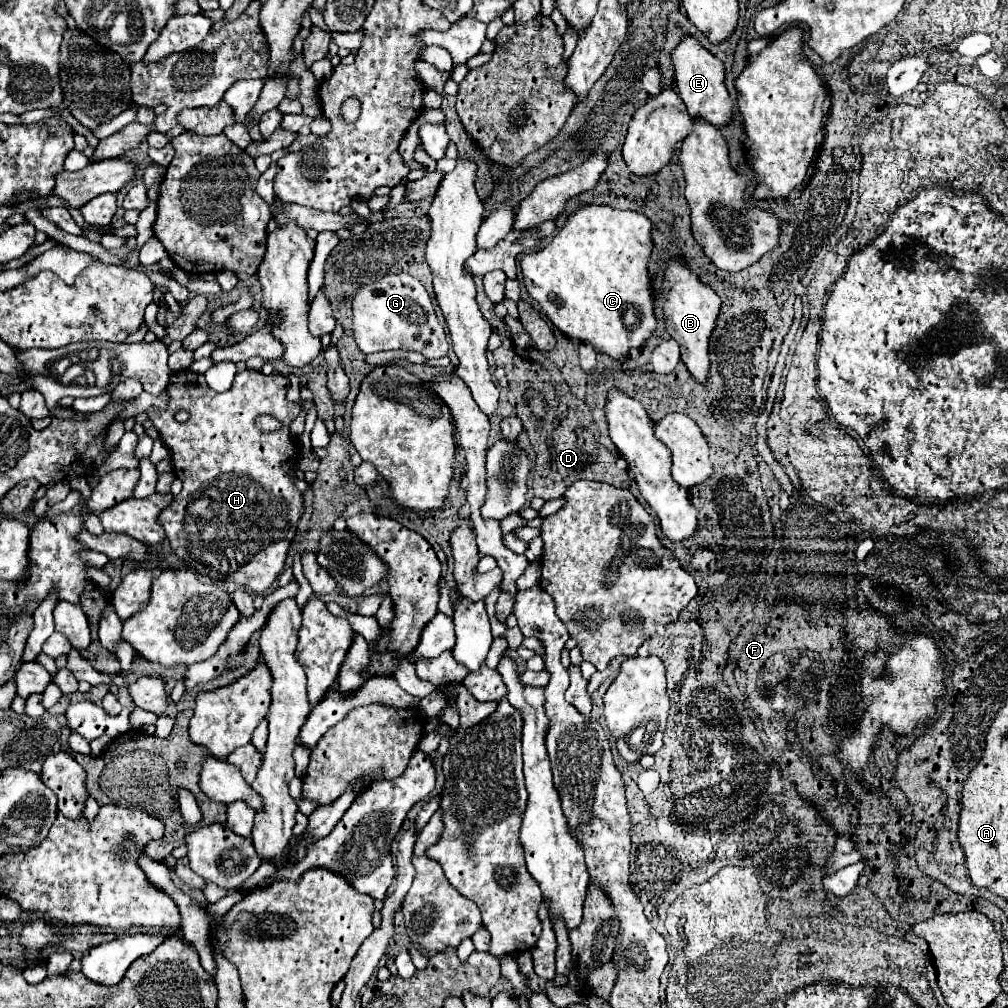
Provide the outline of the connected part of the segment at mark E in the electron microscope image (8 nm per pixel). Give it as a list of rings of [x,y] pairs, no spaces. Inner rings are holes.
[[[683,36],[681,42],[675,46],[671,60],[673,60],[673,68],[675,68],[677,94],[683,98],[689,114],[705,118],[707,122],[711,122],[717,128],[723,124],[729,124],[731,122],[731,98],[723,84],[723,80],[725,80],[723,62],[719,58],[715,58],[707,48],[703,48],[695,36]]]

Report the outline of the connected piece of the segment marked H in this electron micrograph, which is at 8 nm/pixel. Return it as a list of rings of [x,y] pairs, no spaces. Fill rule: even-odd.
[[[179,370],[171,376],[167,386],[169,406],[165,410],[147,410],[151,422],[161,432],[161,440],[173,452],[173,472],[183,482],[183,490],[157,520],[171,542],[171,550],[197,574],[213,582],[233,582],[251,594],[267,592],[267,588],[281,574],[299,516],[303,514],[303,496],[291,478],[281,470],[283,460],[295,460],[299,456],[297,442],[289,436],[287,424],[297,418],[301,410],[295,402],[287,402],[287,388],[289,378],[283,374],[273,372],[271,376],[263,376],[255,370],[243,370],[237,372],[233,386],[219,394],[207,386],[203,374]],[[177,410],[187,410],[189,420],[177,422]],[[259,414],[271,414],[285,426],[275,432],[259,432],[253,424],[253,418]]]

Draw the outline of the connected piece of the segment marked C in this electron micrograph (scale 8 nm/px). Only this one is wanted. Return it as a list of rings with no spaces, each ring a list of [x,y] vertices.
[[[579,204],[565,220],[563,228],[557,232],[557,236],[551,240],[549,246],[545,246],[539,252],[531,252],[527,256],[521,258],[521,270],[523,270],[523,282],[527,286],[529,296],[539,304],[539,308],[543,310],[543,314],[571,340],[575,342],[589,342],[595,350],[609,354],[611,358],[625,358],[629,354],[631,348],[641,348],[647,338],[653,334],[655,330],[655,316],[653,316],[653,294],[651,294],[651,284],[649,284],[649,272],[647,272],[647,260],[649,254],[653,250],[653,242],[651,242],[651,220],[639,212],[631,212],[631,210],[617,210],[611,206],[597,206],[597,204]]]

